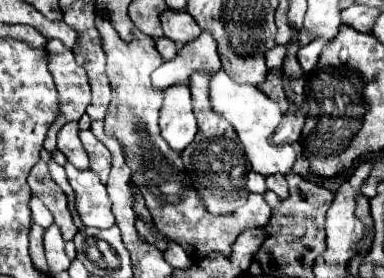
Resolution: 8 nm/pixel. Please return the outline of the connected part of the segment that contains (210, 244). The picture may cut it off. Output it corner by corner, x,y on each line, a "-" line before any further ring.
97,16
97,30
101,34
101,46
107,56
107,76
111,84
111,102
105,114
105,134
119,140
123,146
125,160
131,168
131,180
145,196
147,208
155,220
155,226
167,234
173,242
183,246
189,258
199,260
207,252
231,252
231,244
237,240
237,236
255,226
267,226
267,220
271,218
271,208
265,202
261,194
249,194
249,200
245,206
241,206
231,216
213,216
209,214
201,198
197,196
197,190
187,182
187,172
183,170
183,162
179,152
171,150
169,144
159,134
159,110
163,104
163,92
155,90
151,86
151,72
163,64
159,52
155,50
155,40
145,36
135,28
135,38
131,42
123,42
119,34
115,34
115,28
111,22
103,22
103,18

